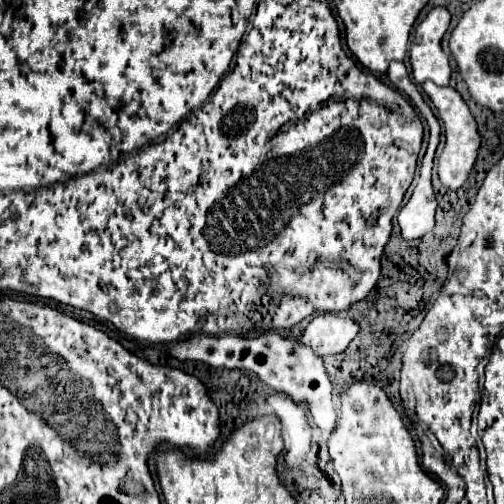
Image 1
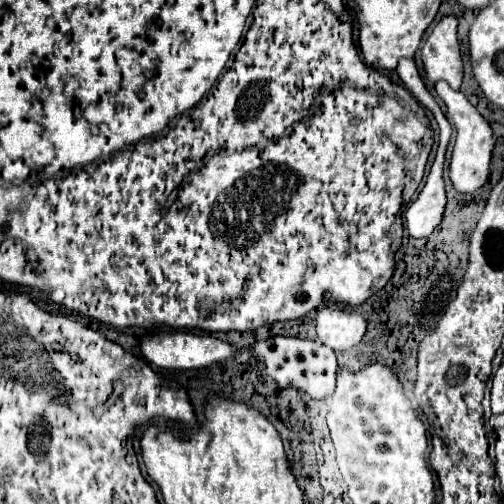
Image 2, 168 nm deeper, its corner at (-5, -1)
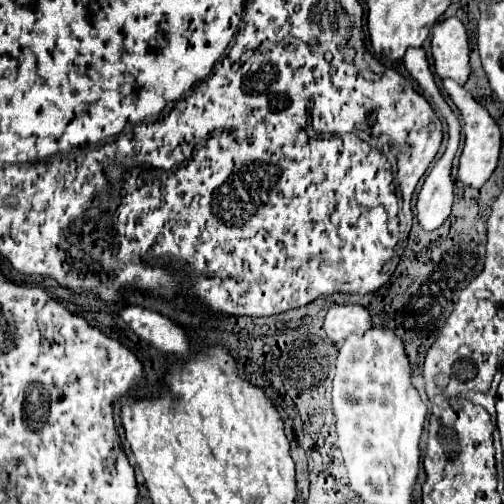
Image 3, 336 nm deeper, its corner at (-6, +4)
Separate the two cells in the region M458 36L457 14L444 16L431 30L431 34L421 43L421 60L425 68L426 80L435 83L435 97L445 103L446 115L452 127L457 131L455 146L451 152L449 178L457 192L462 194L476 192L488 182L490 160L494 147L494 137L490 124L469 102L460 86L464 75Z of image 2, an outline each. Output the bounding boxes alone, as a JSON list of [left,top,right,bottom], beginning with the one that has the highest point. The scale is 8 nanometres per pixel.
[[421,14,464,89],[435,81,494,194]]

